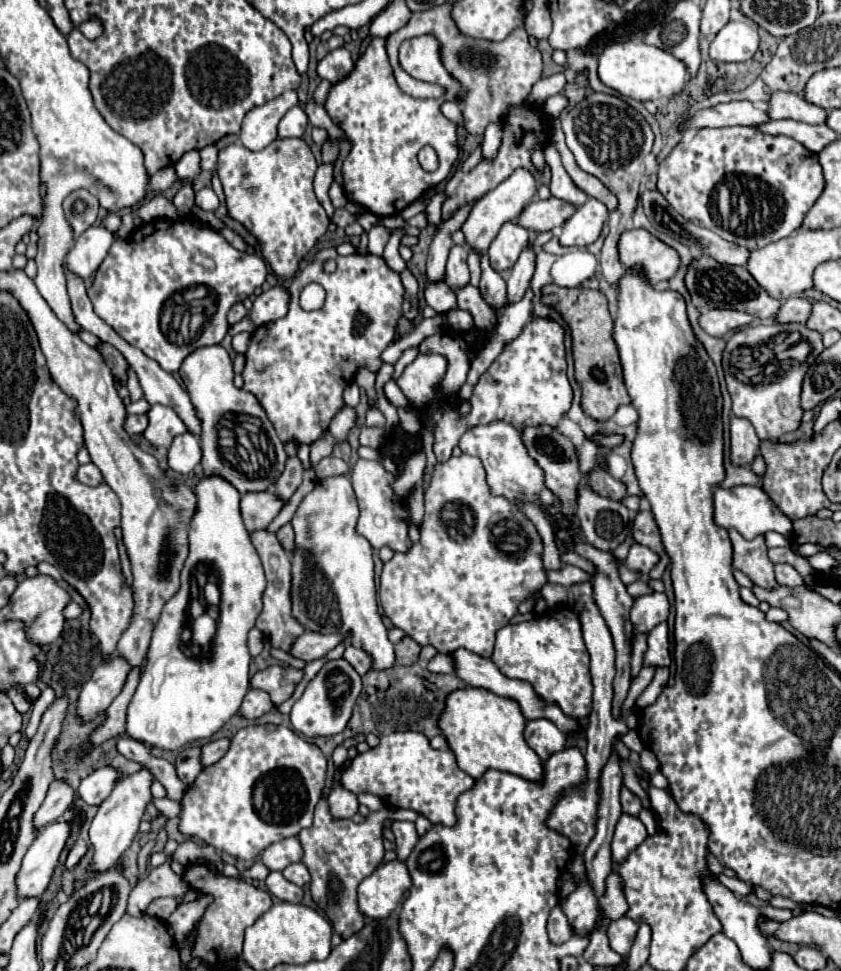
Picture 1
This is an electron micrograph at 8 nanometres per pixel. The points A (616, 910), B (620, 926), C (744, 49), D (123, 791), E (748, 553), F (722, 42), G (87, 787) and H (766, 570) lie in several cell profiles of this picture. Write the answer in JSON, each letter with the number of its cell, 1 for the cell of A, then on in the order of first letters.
{"A":1,"B":2,"C":3,"D":4,"E":5,"F":3,"G":6,"H":5}

